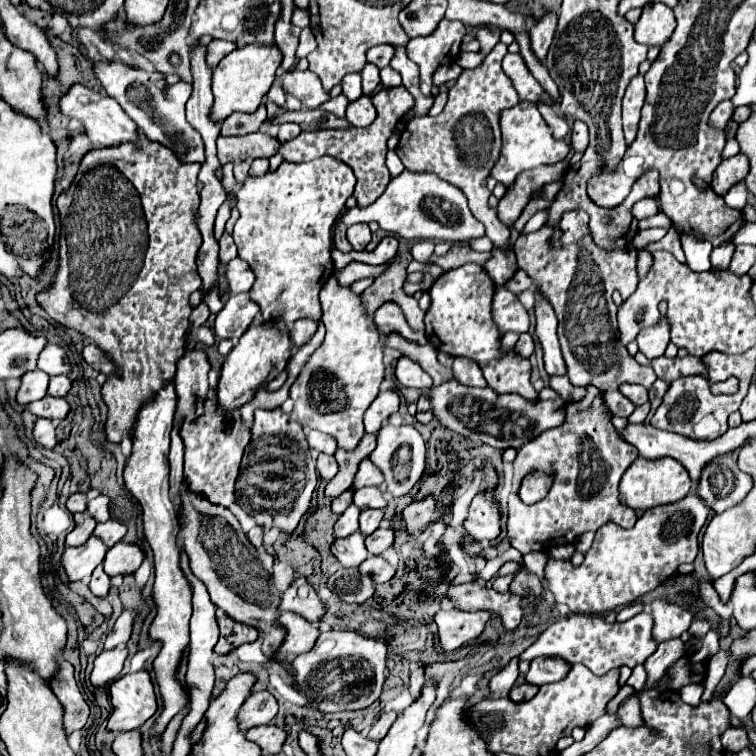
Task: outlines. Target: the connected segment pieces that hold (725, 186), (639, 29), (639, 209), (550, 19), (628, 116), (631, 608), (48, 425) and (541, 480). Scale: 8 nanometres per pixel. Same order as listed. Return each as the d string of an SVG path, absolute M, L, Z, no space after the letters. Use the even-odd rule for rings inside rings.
M737 154L733 158L727 158L717 166L713 180L711 180L711 188L719 196L723 196L731 186L745 180L747 172L749 172L749 160L745 154Z
M663 2L645 4L635 24L635 40L647 46L663 46L675 28L673 10Z
M647 196L647 198L639 200L639 202L633 206L633 216L635 216L637 220L641 220L641 218L649 218L649 216L655 216L657 212L659 212L659 208L657 208L657 202L655 202L653 196Z
M547 12L539 20L529 24L531 48L533 48L533 52L537 54L539 60L545 60L545 56L547 56L547 50L553 42L555 26L557 26L557 14L555 12Z
M637 74L623 96L623 130L625 130L625 140L631 144L637 134L637 124L641 116L641 108L645 104L645 82L643 76Z
M631 604L624 607L616 617L616 622L625 622L628 619L632 618L633 616L637 615L638 613L642 612L644 609L643 604Z
M39 418L37 424L35 424L35 430L33 430L35 442L41 444L41 446L45 446L45 448L55 448L55 444L57 444L55 428L57 428L57 424L53 420Z
M529 472L521 480L521 486L519 486L517 494L519 494L523 504L535 504L535 502L545 498L551 484L553 484L553 476L549 476L545 472Z

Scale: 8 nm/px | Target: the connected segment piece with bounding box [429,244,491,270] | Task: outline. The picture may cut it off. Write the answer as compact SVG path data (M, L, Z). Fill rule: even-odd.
M453 244L451 250L445 256L433 254L429 258L429 264L441 266L443 270L453 270L453 268L459 268L459 266L463 266L467 262L475 262L475 264L483 266L489 258L491 258L491 254L487 254L487 252L475 252L475 250L469 248L469 244Z

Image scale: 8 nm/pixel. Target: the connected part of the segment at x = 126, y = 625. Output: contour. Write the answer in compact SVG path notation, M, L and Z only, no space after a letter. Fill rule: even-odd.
M123 610L121 616L117 618L113 630L109 632L107 640L105 640L105 650L111 650L111 648L125 648L129 638L131 638L131 630L133 630L133 624L135 624L135 618L137 618L137 612L135 610Z

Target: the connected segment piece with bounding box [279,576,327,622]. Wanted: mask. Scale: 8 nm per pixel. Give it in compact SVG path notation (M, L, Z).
M299 576L291 588L283 594L281 598L281 606L279 606L279 612L283 610L291 610L291 612L297 612L297 614L303 614L307 620L311 622L317 622L323 618L323 614L327 612L327 606L325 602L317 596L315 588L307 582L307 578Z

